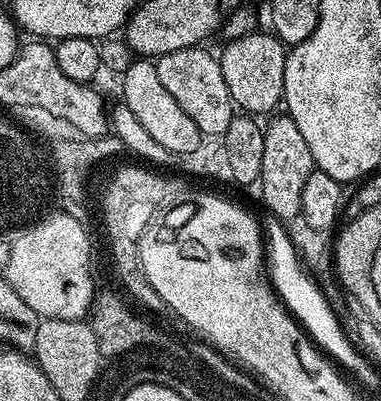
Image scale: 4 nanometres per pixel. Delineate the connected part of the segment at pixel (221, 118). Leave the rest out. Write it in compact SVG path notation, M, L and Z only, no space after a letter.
M207 46L174 49L174 53L166 53L155 60L158 78L163 87L169 91L170 97L178 101L178 105L198 125L201 136L216 135L222 137L230 125L234 114L234 104L230 97L230 89L226 89L226 77L222 77L220 60L215 54L207 51Z

